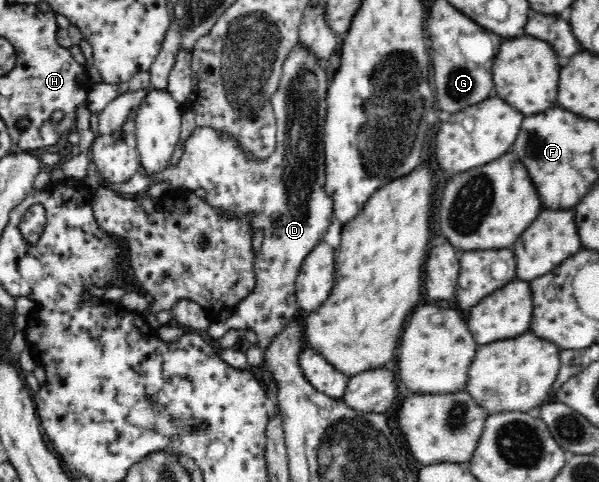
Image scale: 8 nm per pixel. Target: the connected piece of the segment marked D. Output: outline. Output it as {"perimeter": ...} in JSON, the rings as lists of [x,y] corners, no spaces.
{"perimeter":[[[298,40],[295,46],[288,52],[282,64],[277,88],[271,95],[270,101],[277,119],[277,136],[275,150],[263,159],[245,152],[241,148],[237,137],[230,135],[221,129],[207,126],[197,127],[189,138],[185,140],[185,151],[181,160],[175,164],[168,164],[160,171],[147,173],[142,171],[131,180],[123,184],[103,183],[99,177],[100,186],[109,187],[115,192],[135,195],[141,190],[147,190],[155,184],[171,184],[180,190],[195,191],[204,189],[207,201],[217,207],[234,213],[235,215],[253,215],[252,224],[256,230],[264,232],[263,245],[256,254],[255,276],[256,286],[244,300],[234,307],[223,309],[221,314],[211,317],[211,322],[203,331],[205,336],[220,340],[229,330],[253,330],[258,338],[258,344],[265,348],[275,333],[284,327],[284,324],[295,314],[300,313],[300,306],[296,296],[297,276],[306,257],[311,250],[320,243],[323,235],[331,224],[332,198],[324,189],[325,182],[325,159],[323,133],[326,121],[326,94],[330,87],[327,72],[321,68],[321,59],[317,53],[311,51],[302,40]]]}

